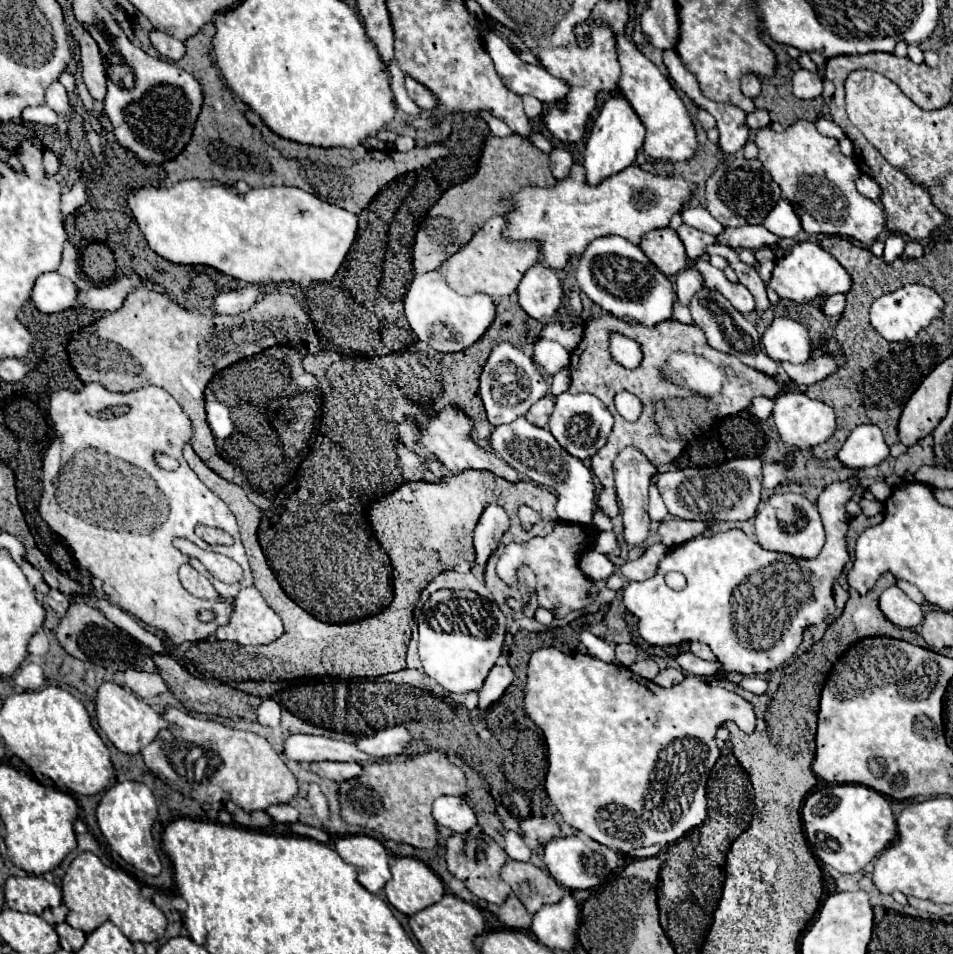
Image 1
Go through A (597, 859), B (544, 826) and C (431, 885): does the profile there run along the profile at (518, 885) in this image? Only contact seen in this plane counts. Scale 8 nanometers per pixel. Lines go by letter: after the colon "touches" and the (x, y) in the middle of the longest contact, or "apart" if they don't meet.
A: touches (553, 878)
B: apart
C: apart

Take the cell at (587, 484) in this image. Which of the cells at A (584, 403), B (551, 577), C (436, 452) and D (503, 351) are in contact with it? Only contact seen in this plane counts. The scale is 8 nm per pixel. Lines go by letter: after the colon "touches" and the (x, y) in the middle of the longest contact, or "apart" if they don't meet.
A: touches (563, 447)
B: touches (573, 522)
C: touches (507, 462)
D: touches (510, 421)

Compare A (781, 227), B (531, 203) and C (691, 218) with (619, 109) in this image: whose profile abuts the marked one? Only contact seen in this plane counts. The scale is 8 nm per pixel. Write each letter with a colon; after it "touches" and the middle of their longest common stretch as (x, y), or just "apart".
A: apart
B: touches (603, 178)
C: apart

